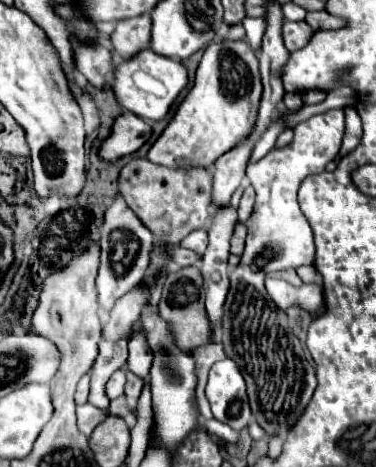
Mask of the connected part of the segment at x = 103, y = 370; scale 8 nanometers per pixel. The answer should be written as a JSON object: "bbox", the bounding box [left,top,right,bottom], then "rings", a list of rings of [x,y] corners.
{"bbox":[89,338,127,408],"rings":[[[127,338],[117,344],[101,344],[99,356],[91,368],[91,394],[89,402],[99,408],[109,406],[109,396],[107,396],[107,382],[119,366],[123,366],[127,360]]]}

